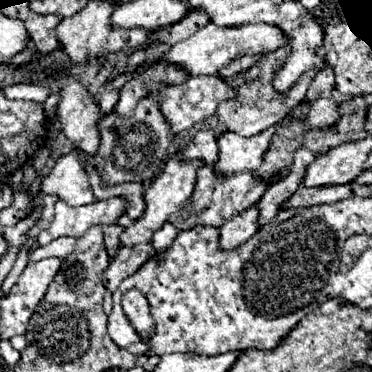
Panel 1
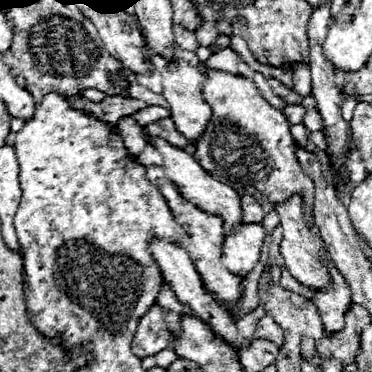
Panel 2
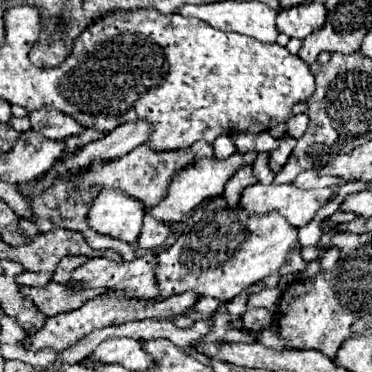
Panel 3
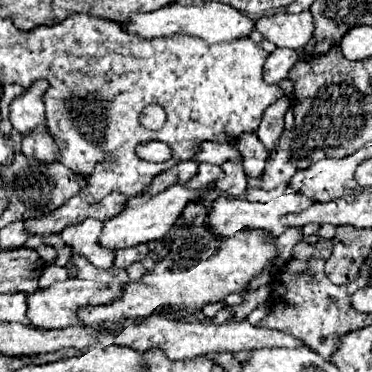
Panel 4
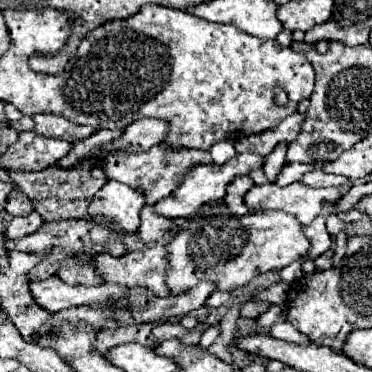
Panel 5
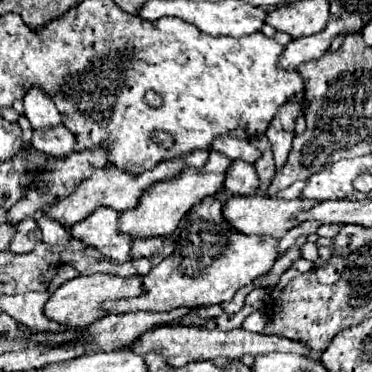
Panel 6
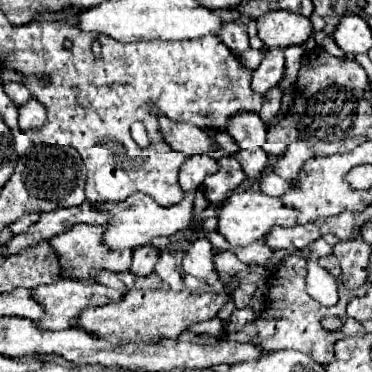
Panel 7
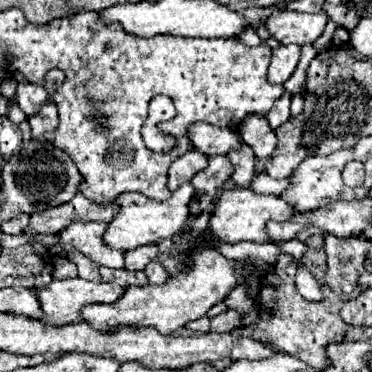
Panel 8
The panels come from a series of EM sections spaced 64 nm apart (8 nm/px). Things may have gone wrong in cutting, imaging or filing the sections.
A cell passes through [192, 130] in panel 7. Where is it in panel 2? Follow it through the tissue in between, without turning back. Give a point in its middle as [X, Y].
[135, 140]

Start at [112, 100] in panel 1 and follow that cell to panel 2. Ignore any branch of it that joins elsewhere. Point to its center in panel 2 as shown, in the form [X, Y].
[302, 135]

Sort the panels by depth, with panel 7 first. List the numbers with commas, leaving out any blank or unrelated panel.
7, 8, 4, 6, 2, 3, 5, 1

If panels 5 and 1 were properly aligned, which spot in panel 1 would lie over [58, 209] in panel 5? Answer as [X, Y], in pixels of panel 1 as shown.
[295, 116]

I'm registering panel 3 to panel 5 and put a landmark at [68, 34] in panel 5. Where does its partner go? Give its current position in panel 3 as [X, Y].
[68, 31]

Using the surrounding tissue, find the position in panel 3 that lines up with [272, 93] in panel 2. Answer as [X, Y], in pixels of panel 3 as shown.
[251, 297]

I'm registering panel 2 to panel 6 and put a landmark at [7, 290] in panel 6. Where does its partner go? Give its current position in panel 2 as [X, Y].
[323, 336]

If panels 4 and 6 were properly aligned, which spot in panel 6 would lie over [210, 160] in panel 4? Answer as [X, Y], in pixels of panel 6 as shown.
[219, 154]

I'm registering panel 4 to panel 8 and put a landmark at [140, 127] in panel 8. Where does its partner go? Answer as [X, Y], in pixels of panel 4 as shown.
[131, 137]

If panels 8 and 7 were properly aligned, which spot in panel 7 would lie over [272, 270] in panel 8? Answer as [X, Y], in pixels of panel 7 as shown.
[283, 270]

